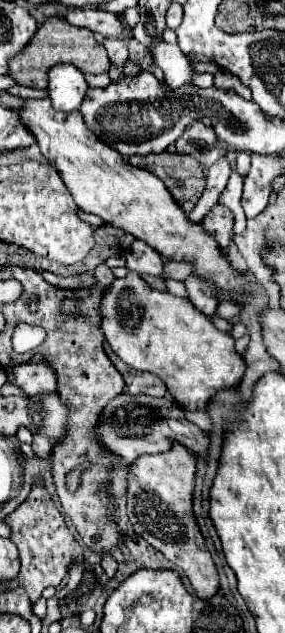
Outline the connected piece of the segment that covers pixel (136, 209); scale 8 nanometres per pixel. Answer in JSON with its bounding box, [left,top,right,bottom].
[20,99,248,291]

